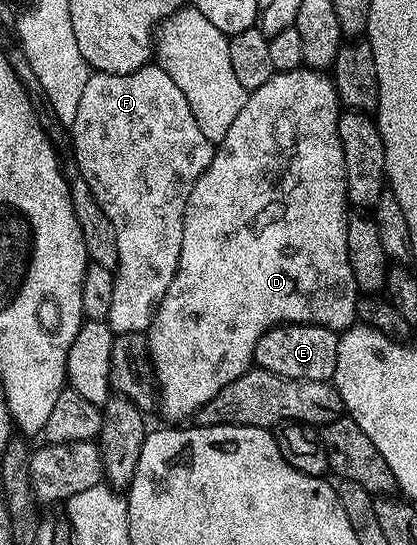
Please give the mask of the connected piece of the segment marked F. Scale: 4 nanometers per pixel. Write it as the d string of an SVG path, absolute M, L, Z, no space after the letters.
M150 63L141 69L136 69L130 73L99 73L90 72L87 83L83 87L83 95L79 95L79 107L75 111L75 119L71 126L71 149L77 158L77 166L81 172L81 177L89 181L91 191L107 219L111 219L111 227L115 227L115 235L119 239L119 259L117 268L113 274L113 294L111 295L111 311L107 318L109 326L114 334L118 333L145 333L149 324L153 322L153 315L157 311L157 304L163 299L167 287L177 270L179 263L179 251L183 247L183 215L187 207L187 199L191 195L191 187L207 171L215 152L214 142L199 131L199 123L195 123L195 115L191 115L191 103L187 103L187 95L179 91L179 86L171 75L157 63Z

